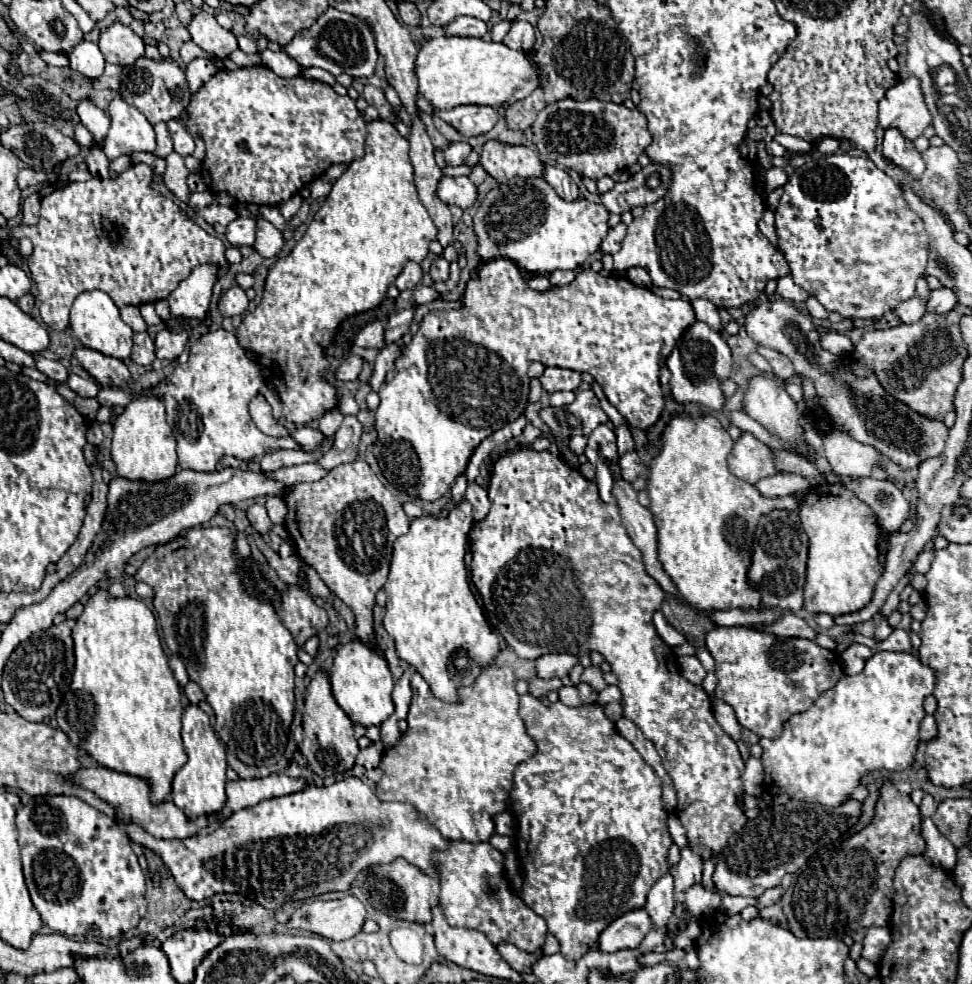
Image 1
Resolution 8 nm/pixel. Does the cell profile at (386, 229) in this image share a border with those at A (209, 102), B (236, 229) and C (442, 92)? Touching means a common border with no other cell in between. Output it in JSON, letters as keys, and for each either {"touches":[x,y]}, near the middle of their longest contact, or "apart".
{"A":{"touches":[363,146]},"B":"apart","C":"apart"}

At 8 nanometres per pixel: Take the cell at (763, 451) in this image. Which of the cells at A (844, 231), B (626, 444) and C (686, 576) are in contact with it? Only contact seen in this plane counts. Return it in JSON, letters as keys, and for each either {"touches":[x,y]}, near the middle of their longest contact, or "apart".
{"A":"apart","B":"apart","C":{"touches":[732,473]}}

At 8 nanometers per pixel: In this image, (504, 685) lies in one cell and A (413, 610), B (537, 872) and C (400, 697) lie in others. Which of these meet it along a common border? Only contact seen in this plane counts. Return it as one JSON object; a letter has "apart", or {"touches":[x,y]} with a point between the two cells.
{"A":{"touches":[456,690]},"B":{"touches":[525,759]},"C":{"touches":[411,694]}}

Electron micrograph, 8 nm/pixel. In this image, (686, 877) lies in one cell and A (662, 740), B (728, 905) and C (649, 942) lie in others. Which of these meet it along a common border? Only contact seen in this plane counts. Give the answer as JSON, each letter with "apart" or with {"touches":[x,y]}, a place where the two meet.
{"A":{"touches":[696,853]},"B":"apart","C":"apart"}

